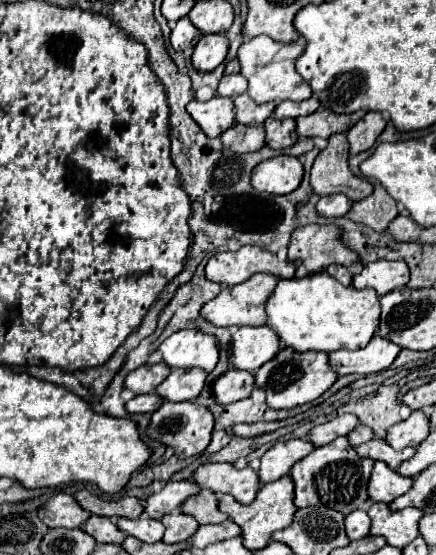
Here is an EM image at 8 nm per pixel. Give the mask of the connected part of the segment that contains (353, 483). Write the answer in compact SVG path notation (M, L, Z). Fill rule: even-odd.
M346 436L332 440L330 444L326 444L322 448L316 448L306 458L298 460L290 470L290 476L294 482L296 508L324 504L324 506L336 508L338 512L342 512L346 516L352 510L366 506L366 502L368 502L366 484L368 484L372 466L374 466L372 460L364 460L364 458L356 456L356 450L348 444Z

